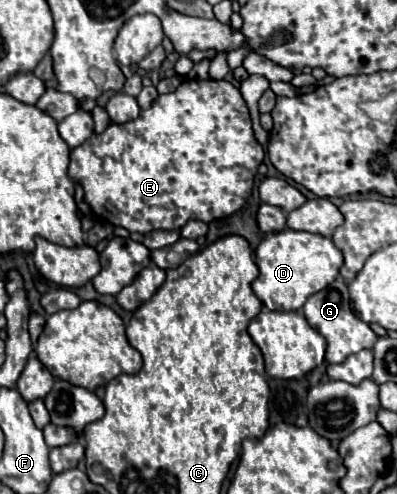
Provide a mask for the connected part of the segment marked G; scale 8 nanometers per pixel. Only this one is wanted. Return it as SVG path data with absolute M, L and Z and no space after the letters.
M342 277L334 279L326 289L308 297L302 311L308 323L326 339L326 361L328 363L342 363L348 355L358 353L360 349L370 349L378 339L376 333L370 329L370 325L360 321L354 315L350 307L350 299L348 299L348 287Z

